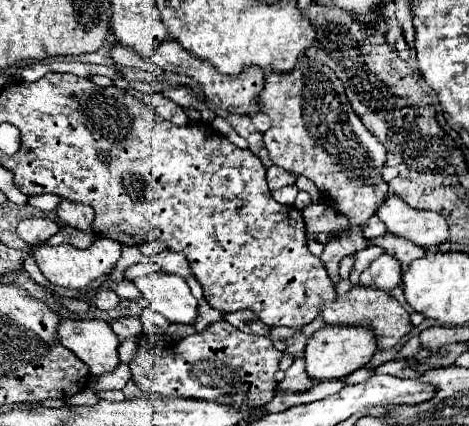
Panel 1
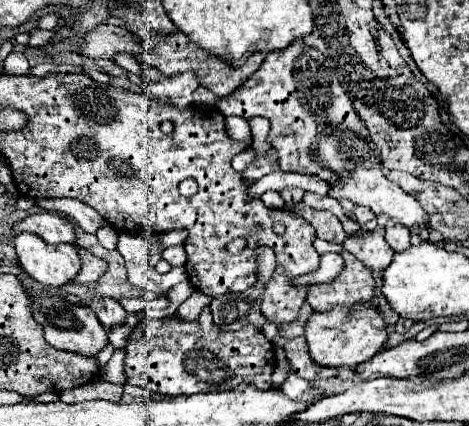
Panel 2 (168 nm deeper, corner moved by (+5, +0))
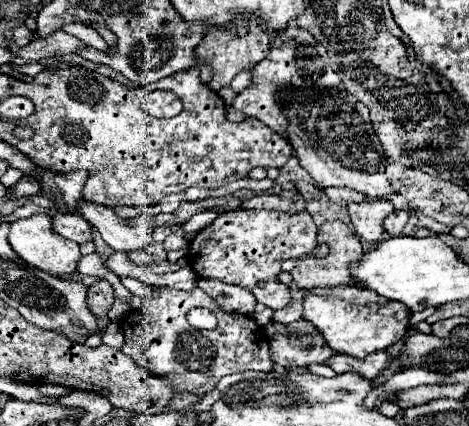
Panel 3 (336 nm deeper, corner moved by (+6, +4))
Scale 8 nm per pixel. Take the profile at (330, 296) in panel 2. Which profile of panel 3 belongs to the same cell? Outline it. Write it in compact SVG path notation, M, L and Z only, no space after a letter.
M329 220L319 228L317 234L317 242L319 244L327 244L329 252L325 258L307 254L307 258L303 262L299 262L293 270L291 276L295 280L295 284L301 290L309 290L309 288L329 288L329 286L343 286L343 284L357 284L351 276L349 276L349 264L357 264L357 260L363 256L363 244L361 240L353 234L353 230L339 222L339 220Z

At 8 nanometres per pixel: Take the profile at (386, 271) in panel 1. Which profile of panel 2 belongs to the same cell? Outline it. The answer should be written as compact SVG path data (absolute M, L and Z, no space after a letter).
M378 226L376 230L362 234L360 238L348 238L344 248L350 250L370 272L380 276L392 262L394 250L384 240L384 228Z

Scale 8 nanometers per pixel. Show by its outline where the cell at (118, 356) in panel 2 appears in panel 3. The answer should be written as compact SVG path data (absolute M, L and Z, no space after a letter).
M111 322L111 328L105 328L105 330L101 332L101 340L103 340L103 344L113 346L113 348L119 350L121 344L123 344L123 332L121 332L119 324L117 324L117 322Z

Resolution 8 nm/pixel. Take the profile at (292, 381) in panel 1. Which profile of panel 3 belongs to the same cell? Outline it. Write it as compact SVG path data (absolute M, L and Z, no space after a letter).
M305 318L291 322L285 334L269 338L269 346L271 360L283 368L305 368L311 362L323 364L333 354L321 332Z

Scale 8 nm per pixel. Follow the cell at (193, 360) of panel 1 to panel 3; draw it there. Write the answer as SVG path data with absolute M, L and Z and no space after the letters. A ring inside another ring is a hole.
M159 288L157 294L143 300L143 306L139 310L125 314L119 320L119 326L125 334L121 352L131 356L145 370L171 380L179 392L193 392L197 396L203 396L211 392L227 374L245 370L271 372L273 368L267 336L263 328L257 326L255 318L221 310L217 302L199 288L193 288L191 292ZM197 306L215 312L219 320L219 326L215 330L195 330L193 326L189 326L187 312Z

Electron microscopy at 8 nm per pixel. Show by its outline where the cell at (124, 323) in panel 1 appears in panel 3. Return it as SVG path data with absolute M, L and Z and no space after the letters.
M97 280L89 286L89 294L87 294L87 304L89 304L89 310L103 318L107 314L107 310L111 308L113 304L113 286L107 282L107 280Z

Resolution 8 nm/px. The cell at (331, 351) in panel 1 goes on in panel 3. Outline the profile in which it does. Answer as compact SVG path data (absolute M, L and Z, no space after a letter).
M335 286L313 288L303 296L303 318L313 322L323 332L329 348L339 354L363 358L377 350L387 350L399 342L409 328L411 310L395 300L385 300L377 292L369 292L359 286Z

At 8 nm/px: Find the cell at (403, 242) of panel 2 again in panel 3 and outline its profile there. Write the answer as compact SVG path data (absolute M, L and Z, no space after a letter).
M393 210L393 212L385 218L385 222L383 222L387 234L389 234L389 236L401 236L401 234L403 234L403 228L405 228L405 224L407 224L407 218L409 218L409 212L405 212L405 210Z

